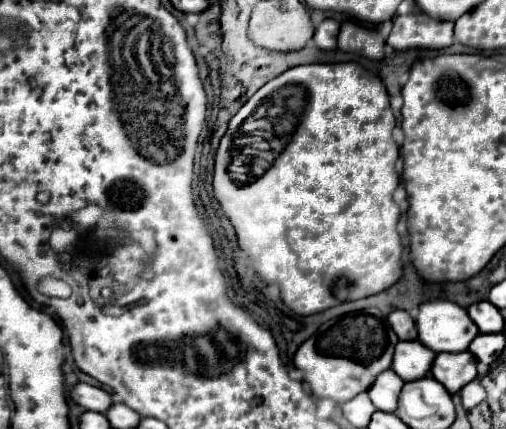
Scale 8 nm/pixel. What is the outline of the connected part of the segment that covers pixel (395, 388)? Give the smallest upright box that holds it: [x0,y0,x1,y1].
[368,369,404,413]

